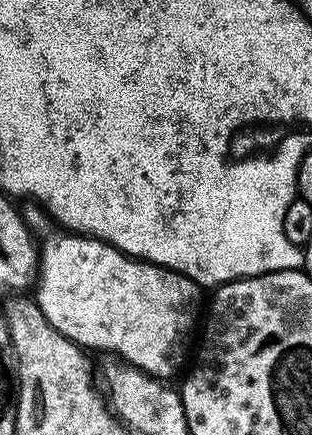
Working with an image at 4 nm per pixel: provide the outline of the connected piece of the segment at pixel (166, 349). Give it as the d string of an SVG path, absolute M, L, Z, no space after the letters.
M75 232L59 233L54 235L53 238L46 239L44 246L42 242L42 249L39 251L38 284L40 280L40 287L37 288L36 294L34 293L34 298L35 301L39 302L46 320L50 320L50 324L54 324L54 328L58 328L58 332L62 332L62 336L66 336L71 342L76 343L77 346L87 348L89 351L109 350L110 353L124 358L120 360L123 360L127 365L134 366L137 370L142 370L145 374L152 375L153 378L168 380L171 374L178 373L180 369L183 371L185 369L184 353L188 350L188 337L191 336L192 329L195 326L197 329L198 323L202 318L202 302L200 306L202 287L193 278L187 278L179 270L170 270L167 266L155 266L152 262L131 258L129 254L122 253L116 246L111 246L109 242L102 242L98 238Z

